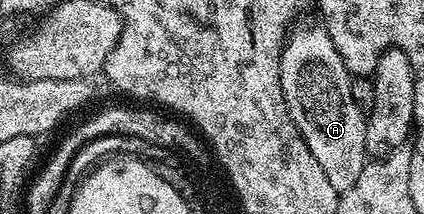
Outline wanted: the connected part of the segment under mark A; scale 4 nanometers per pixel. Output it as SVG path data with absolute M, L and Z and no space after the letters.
M320 23L306 29L294 28L281 46L281 86L289 114L297 124L301 138L311 147L319 167L327 174L331 187L340 195L355 187L355 179L363 171L366 114L351 99L351 75L331 43L331 35Z

